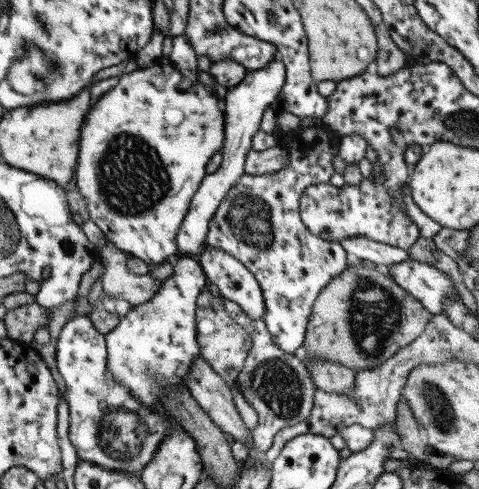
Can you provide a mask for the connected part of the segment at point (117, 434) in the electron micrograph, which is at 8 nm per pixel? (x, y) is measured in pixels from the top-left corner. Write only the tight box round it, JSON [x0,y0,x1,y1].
[55,317,169,473]

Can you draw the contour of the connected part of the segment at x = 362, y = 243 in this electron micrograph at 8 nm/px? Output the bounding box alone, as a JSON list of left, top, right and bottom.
[339,236,408,269]

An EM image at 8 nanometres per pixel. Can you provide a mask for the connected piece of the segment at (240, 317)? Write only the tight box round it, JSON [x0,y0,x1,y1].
[223,299,316,453]

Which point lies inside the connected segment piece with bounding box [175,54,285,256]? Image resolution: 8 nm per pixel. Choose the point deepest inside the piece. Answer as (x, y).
(243, 104)

